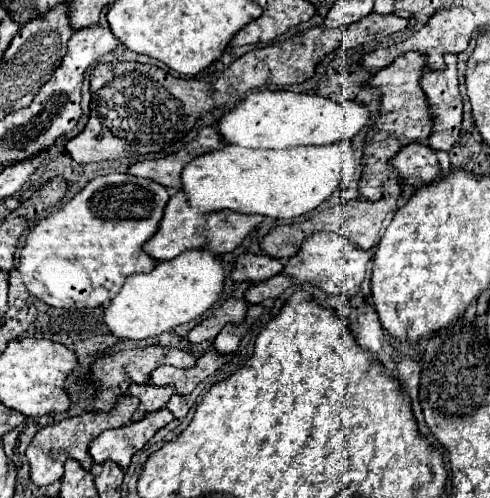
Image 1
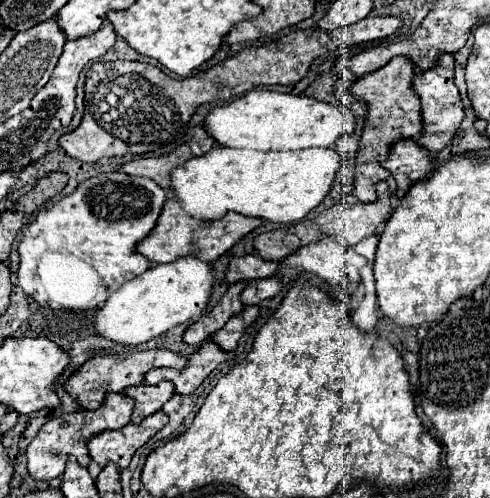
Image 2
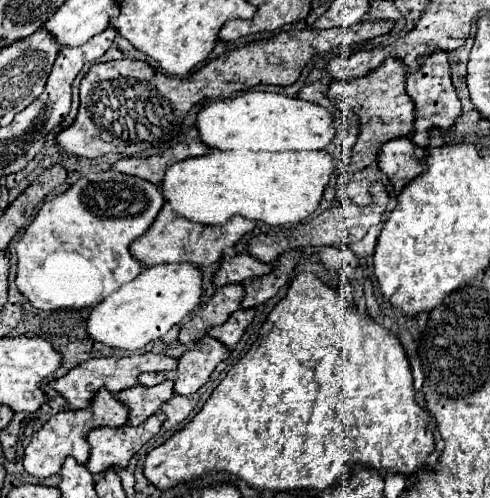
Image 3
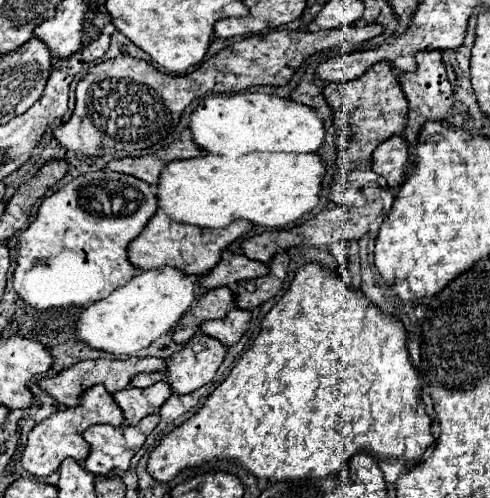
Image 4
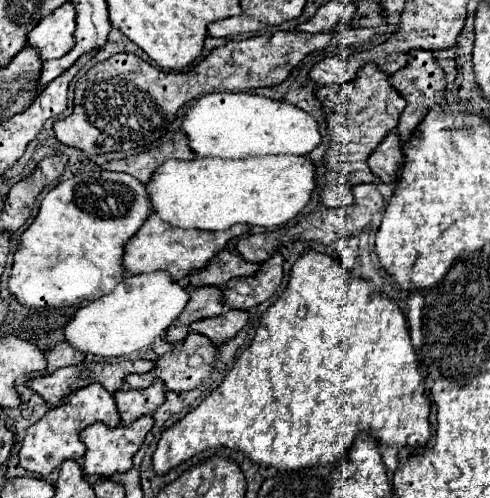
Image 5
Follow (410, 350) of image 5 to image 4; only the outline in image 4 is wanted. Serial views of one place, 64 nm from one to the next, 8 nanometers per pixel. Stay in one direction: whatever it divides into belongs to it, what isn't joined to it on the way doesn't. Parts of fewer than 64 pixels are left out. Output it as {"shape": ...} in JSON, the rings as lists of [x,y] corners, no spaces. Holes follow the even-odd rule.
{"shape":[[[308,262],[308,264],[300,266],[296,270],[294,280],[292,280],[290,288],[286,290],[286,294],[262,318],[260,328],[262,330],[256,336],[250,350],[240,356],[236,366],[230,370],[228,378],[206,398],[204,406],[194,416],[190,416],[186,422],[182,422],[178,428],[168,432],[160,440],[160,444],[152,450],[152,454],[148,458],[148,474],[152,478],[156,478],[158,482],[170,482],[184,468],[200,466],[204,462],[222,460],[222,458],[230,458],[230,460],[238,462],[244,470],[252,472],[258,478],[274,478],[276,482],[278,480],[296,480],[296,478],[324,478],[326,474],[340,472],[344,462],[348,462],[358,452],[368,452],[376,460],[394,456],[394,458],[404,458],[404,462],[418,462],[428,452],[430,444],[434,444],[434,436],[430,436],[430,418],[428,418],[424,402],[420,398],[422,378],[410,360],[410,352],[406,348],[404,324],[394,314],[386,314],[376,304],[372,304],[364,296],[362,290],[354,290],[350,284],[346,284],[340,274],[326,270],[318,262]]]}

